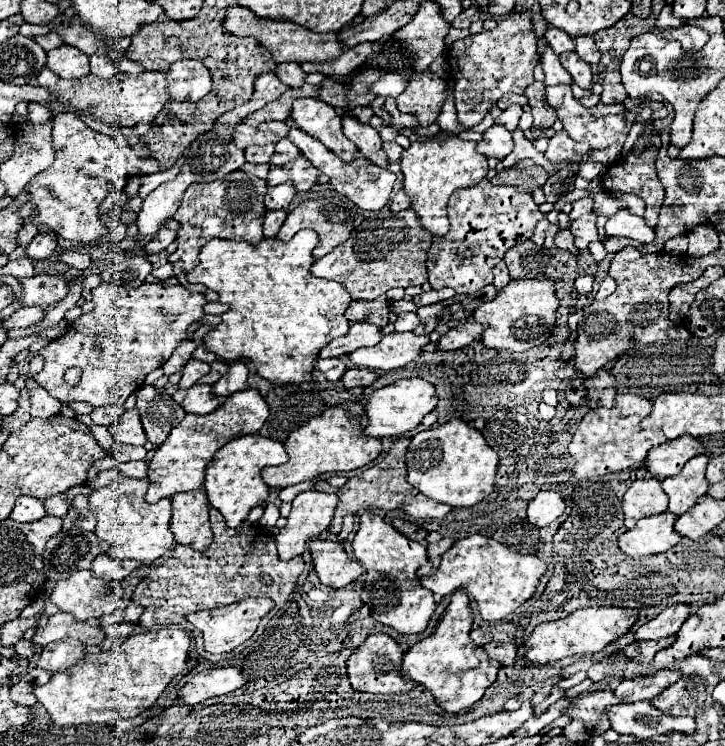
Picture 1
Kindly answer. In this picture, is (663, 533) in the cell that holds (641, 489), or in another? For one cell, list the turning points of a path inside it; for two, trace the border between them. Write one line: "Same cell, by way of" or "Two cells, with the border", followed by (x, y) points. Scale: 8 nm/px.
Two cells, with the border (626, 530), (632, 529), (637, 524), (637, 521), (639, 521), (639, 519), (651, 517), (651, 515), (659, 515), (659, 513), (664, 513), (668, 510)

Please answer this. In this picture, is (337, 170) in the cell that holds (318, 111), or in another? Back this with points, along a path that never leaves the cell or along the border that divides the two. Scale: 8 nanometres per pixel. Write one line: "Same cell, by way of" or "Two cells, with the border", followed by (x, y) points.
Two cells, with the border (304, 131), (311, 135), (311, 137), (319, 139), (338, 158), (344, 159), (347, 163), (355, 160)

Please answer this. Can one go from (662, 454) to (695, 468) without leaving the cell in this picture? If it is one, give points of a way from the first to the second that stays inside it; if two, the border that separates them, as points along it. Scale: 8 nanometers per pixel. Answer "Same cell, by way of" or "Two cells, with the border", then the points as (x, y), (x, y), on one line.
Two cells, with the border (662, 480), (680, 473), (689, 459), (697, 457), (697, 455), (708, 454)

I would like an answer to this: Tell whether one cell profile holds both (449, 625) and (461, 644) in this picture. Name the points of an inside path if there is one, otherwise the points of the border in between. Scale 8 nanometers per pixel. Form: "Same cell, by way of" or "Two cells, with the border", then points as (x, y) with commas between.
Same cell, by way of (446, 640)

